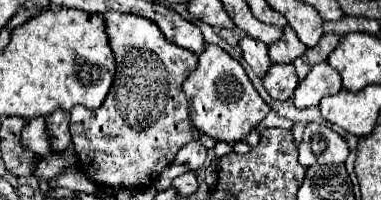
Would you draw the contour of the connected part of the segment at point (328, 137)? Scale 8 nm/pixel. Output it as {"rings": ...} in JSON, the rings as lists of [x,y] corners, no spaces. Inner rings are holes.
{"rings":[[[309,123],[299,145],[299,163],[303,167],[315,163],[343,163],[349,155],[347,141],[331,127]]]}

